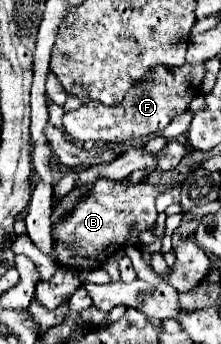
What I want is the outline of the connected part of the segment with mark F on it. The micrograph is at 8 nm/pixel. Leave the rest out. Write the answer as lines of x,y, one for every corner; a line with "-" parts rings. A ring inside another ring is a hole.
183,64
181,68
155,66
147,76
147,84
133,88
125,100
117,106
105,106
95,100
85,100
85,104
63,116
65,136
73,142
107,142
117,144
131,138
143,138
153,132
163,130
177,114
189,108
189,100
201,94
199,86
205,76
203,64

